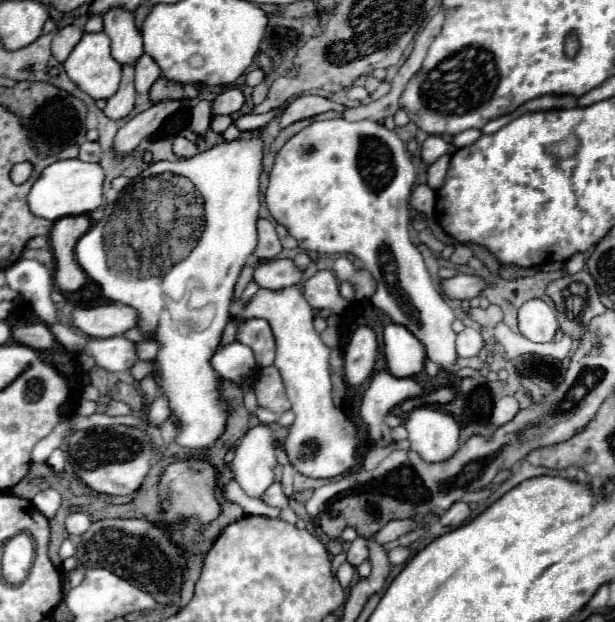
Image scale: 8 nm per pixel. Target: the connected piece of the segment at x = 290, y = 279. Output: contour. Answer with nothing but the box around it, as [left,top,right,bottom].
[255,260,303,290]

